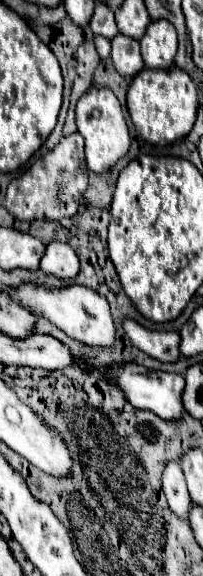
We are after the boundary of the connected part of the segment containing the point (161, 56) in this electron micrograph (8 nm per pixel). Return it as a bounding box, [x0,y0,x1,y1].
[141,20,177,70]

